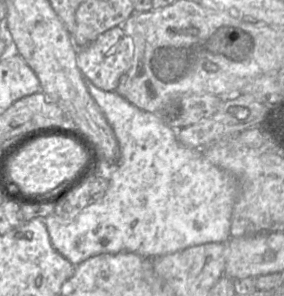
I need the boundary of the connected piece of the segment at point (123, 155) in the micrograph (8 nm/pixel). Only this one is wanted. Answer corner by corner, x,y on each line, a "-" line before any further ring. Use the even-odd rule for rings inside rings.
85,79
85,85
114,131
120,147
120,158
115,166
109,167
106,170
109,179
109,186
101,199
96,202
90,202
72,220
62,220
54,213
44,218
44,222
53,247
69,262
76,266
92,256
105,253
115,254
120,252
131,252
142,257
155,258
167,254
173,254
186,248
206,243
226,244
230,239
230,225
233,207
239,196
239,185
237,179
229,172
207,161
202,154
202,149
192,149
182,145
177,138
177,130
167,126
156,113
141,110
131,104
127,99
125,99
116,91
107,92
101,90
88,79

